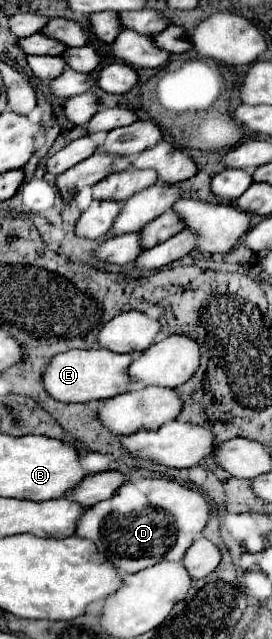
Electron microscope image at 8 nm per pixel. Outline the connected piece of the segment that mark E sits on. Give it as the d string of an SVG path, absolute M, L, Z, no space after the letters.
M105 348L69 350L53 356L53 360L45 368L43 384L45 390L61 402L93 402L93 400L113 398L117 394L125 394L137 388L137 382L133 382L129 374L125 374L133 358L137 358L137 354L117 354Z

